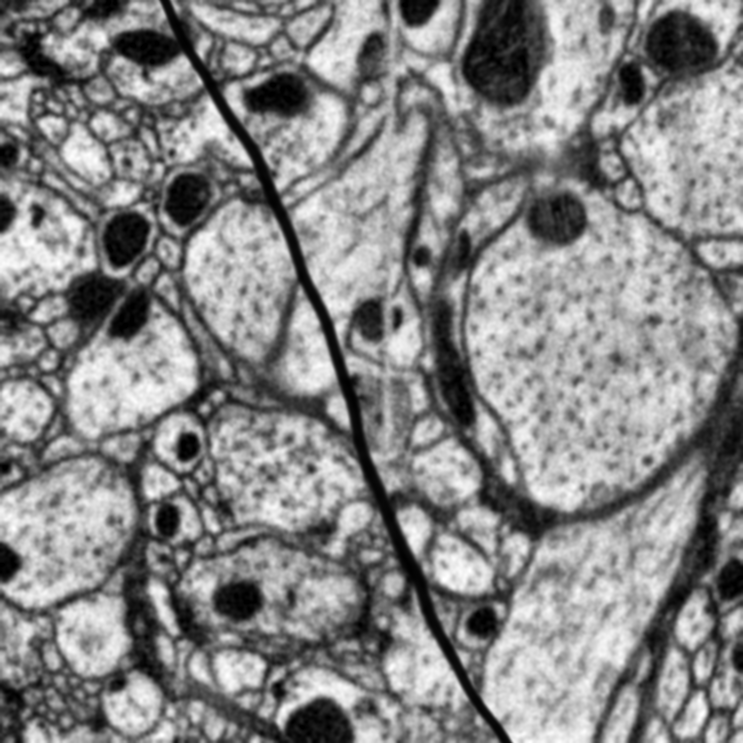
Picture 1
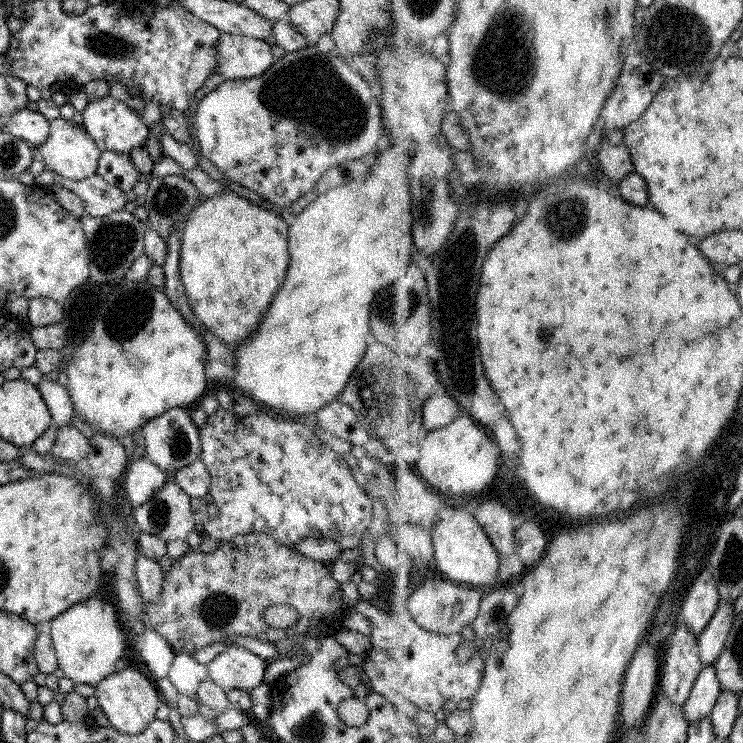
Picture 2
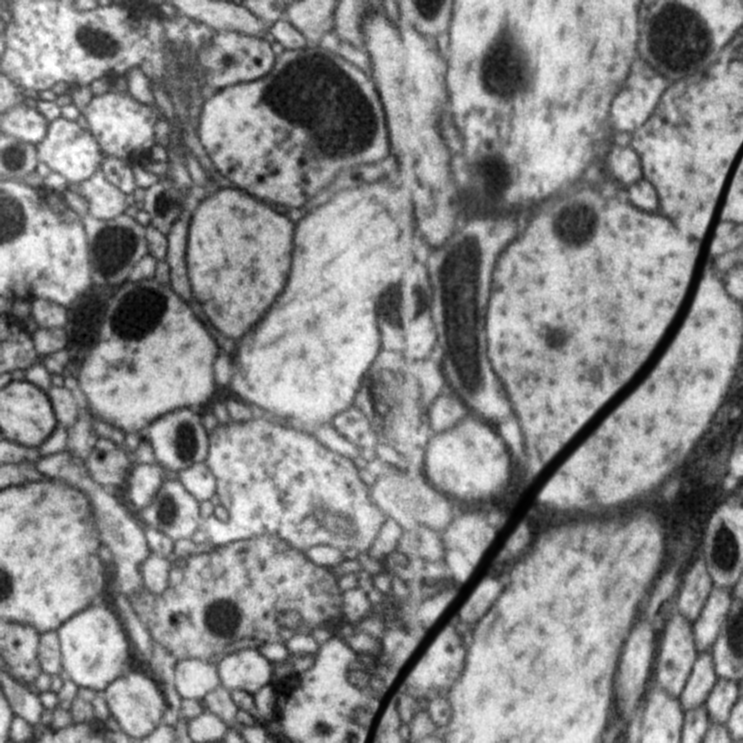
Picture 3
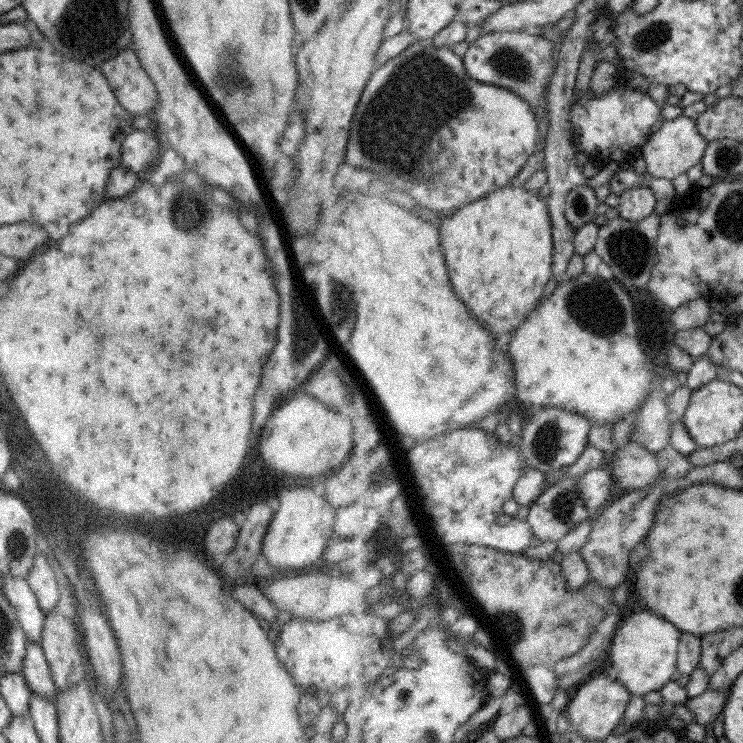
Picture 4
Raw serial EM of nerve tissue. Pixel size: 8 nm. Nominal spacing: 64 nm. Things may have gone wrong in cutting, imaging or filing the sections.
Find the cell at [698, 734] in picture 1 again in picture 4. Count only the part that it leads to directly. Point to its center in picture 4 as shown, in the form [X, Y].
[33, 672]

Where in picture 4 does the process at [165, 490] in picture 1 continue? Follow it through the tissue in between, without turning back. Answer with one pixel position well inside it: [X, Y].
[594, 485]

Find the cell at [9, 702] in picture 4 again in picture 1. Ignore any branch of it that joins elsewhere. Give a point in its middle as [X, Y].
[721, 729]

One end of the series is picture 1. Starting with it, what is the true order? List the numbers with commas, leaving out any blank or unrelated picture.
1, 2, 3, 4

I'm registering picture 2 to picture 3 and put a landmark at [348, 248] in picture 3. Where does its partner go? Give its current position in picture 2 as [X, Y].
[343, 245]

